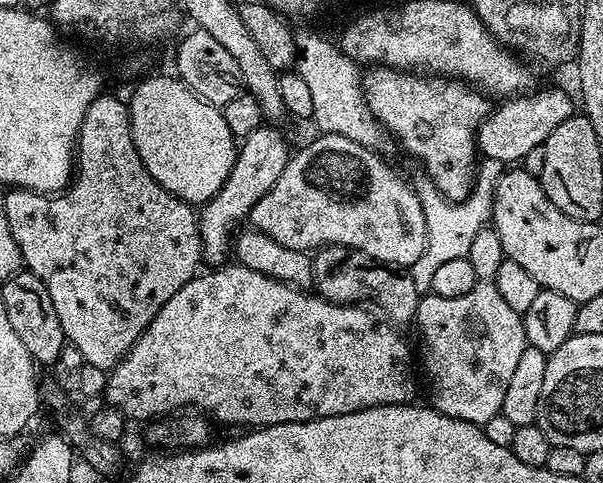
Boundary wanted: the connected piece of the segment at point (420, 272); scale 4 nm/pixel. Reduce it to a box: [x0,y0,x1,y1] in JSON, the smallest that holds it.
[409,156,505,294]

